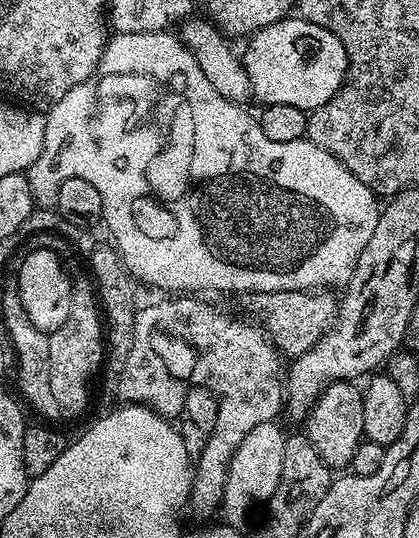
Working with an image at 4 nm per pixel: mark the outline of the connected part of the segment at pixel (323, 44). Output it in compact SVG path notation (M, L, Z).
M284 18L278 20L277 22L273 22L269 26L265 26L264 28L259 29L258 32L254 33L254 35L246 41L246 44L248 43L247 49L242 49L241 59L245 66L245 70L249 74L251 95L256 101L258 99L260 100L260 105L266 106L268 104L280 104L281 106L297 106L304 110L314 110L321 106L325 106L325 102L329 102L329 98L336 96L336 94L339 93L339 87L343 85L343 81L347 78L347 55L345 54L345 46L341 46L339 39L329 30L325 30L321 26L317 26L313 22L309 22L302 18L294 18L295 20L291 19L292 18Z

